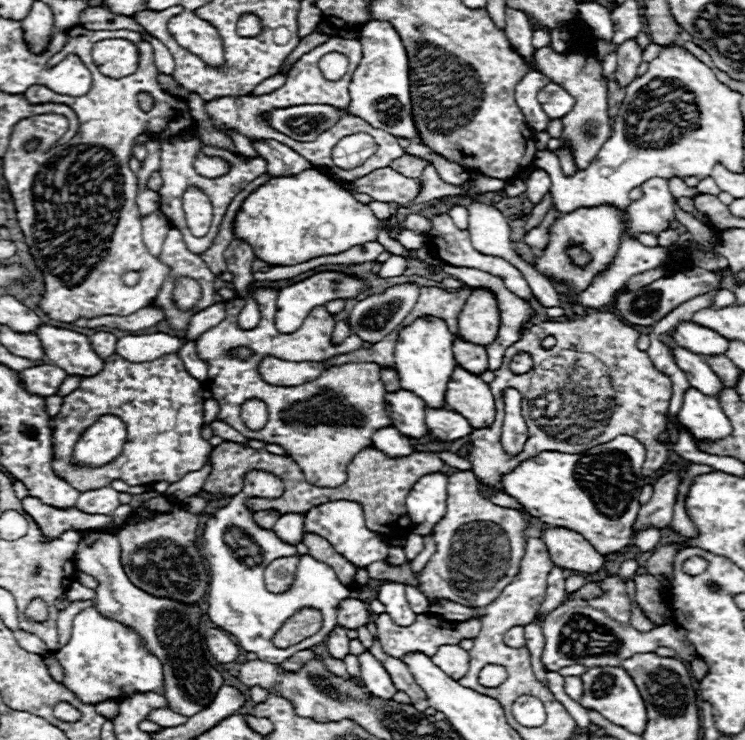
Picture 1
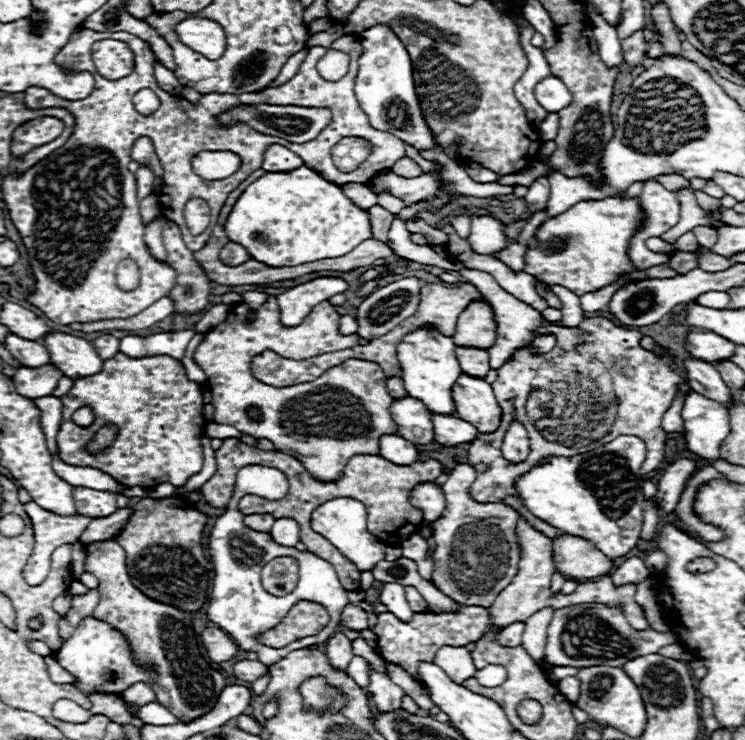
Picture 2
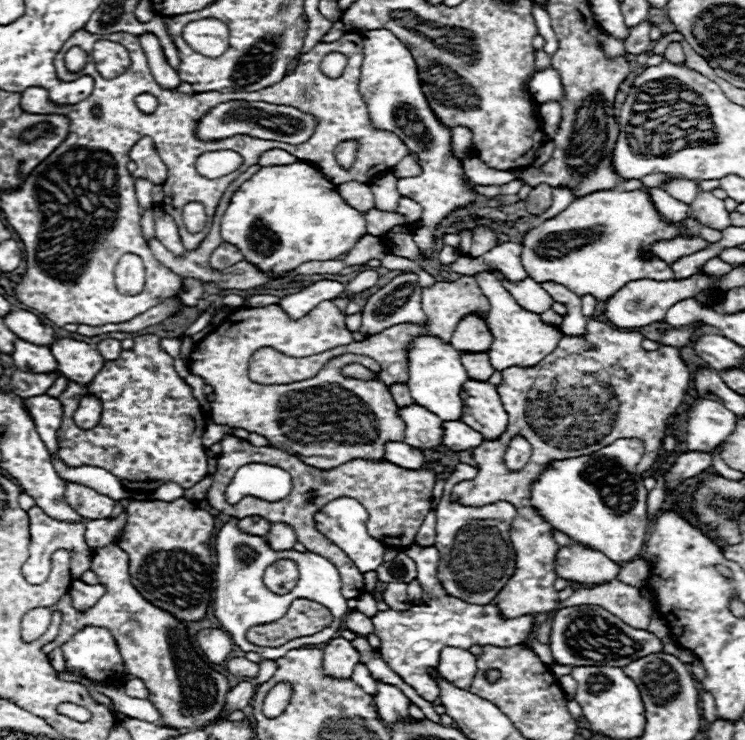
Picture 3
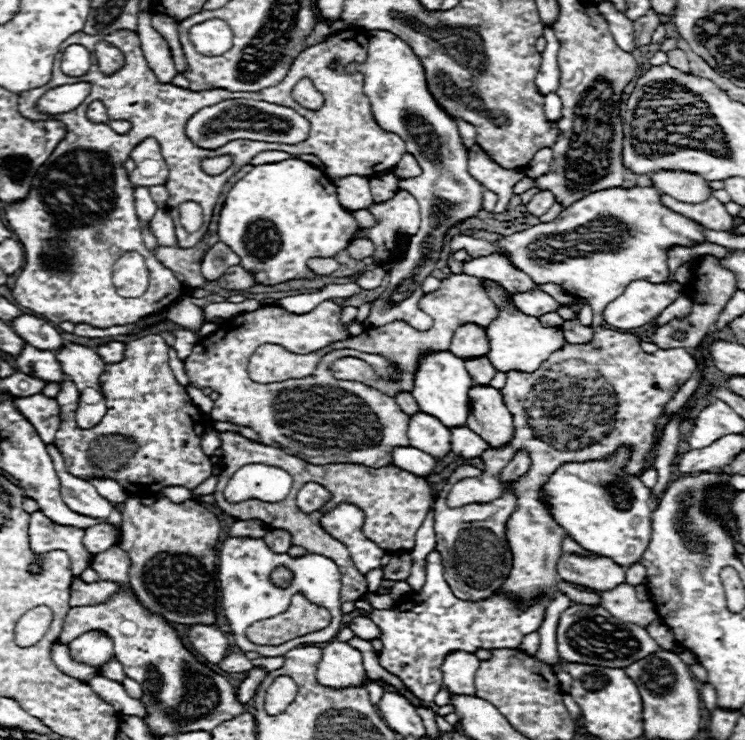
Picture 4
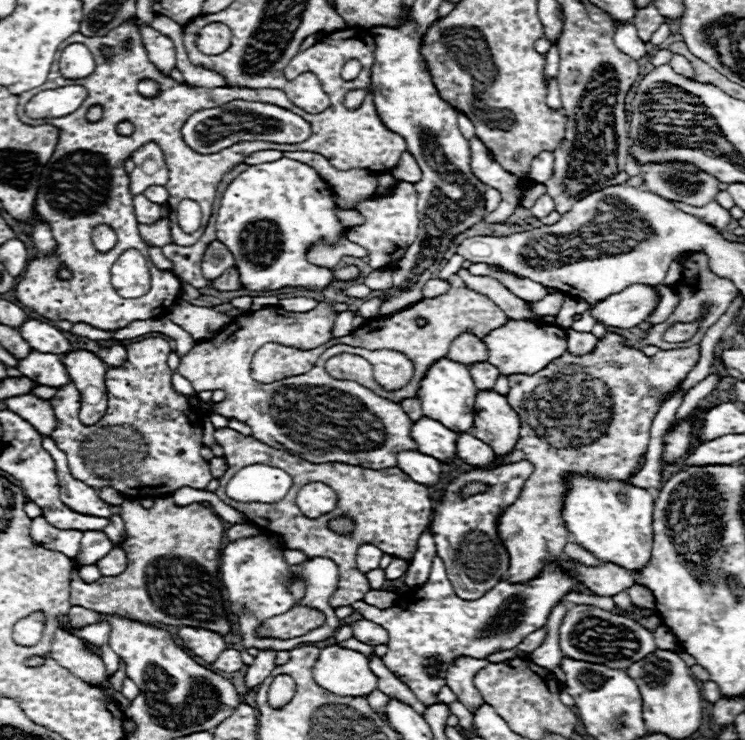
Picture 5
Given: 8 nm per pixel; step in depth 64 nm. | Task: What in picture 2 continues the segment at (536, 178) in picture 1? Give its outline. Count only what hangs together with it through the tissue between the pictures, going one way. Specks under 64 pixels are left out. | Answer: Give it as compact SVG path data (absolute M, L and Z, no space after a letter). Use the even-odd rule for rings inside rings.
M536 180L530 188L528 188L528 194L526 194L526 204L528 204L528 210L530 212L540 212L546 208L548 204L548 194L550 194L550 184L548 180Z

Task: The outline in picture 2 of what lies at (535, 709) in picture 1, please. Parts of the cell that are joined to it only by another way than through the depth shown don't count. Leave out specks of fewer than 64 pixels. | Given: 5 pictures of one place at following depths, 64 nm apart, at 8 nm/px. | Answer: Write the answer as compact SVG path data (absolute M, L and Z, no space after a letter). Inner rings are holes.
M522 700L522 702L520 702L520 706L518 706L518 714L520 714L520 718L522 718L524 722L532 724L532 722L540 720L542 716L542 706L536 700Z

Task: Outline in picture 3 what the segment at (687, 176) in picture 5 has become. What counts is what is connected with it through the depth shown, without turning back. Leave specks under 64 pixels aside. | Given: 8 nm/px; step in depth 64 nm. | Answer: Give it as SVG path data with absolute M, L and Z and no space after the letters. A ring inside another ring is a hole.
M668 178L662 186L666 192L670 192L676 200L682 200L684 204L692 204L700 192L696 180L688 178Z

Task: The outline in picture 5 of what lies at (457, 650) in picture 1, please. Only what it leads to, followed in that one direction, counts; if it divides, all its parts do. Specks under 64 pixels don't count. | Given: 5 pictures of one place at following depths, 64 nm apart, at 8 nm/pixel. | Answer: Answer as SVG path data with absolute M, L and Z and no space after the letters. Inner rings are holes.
M458 658L456 664L446 672L446 684L454 690L454 694L458 696L458 702L462 702L472 714L484 704L472 680L474 680L474 674L482 670L486 664L490 664L486 659Z

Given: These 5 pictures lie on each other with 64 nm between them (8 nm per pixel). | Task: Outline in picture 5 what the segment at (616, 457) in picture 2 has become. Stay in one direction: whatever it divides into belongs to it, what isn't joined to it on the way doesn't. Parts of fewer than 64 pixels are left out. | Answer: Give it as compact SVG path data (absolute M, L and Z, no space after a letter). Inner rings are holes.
M574 478L562 516L568 532L576 536L576 544L584 550L592 552L602 562L612 562L630 572L640 572L652 556L652 508L654 496L644 488L634 488L620 480L600 482Z

